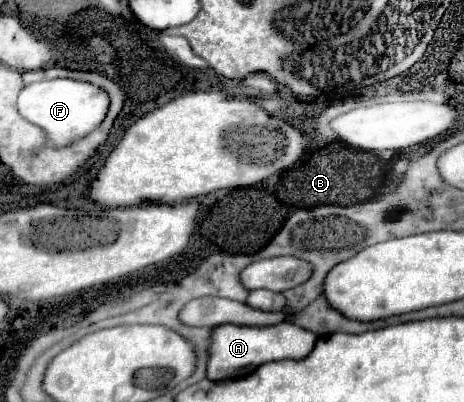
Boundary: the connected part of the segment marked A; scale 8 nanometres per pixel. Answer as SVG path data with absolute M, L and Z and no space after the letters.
M282 322L274 326L250 328L236 324L222 324L214 328L212 344L210 344L210 362L208 362L208 378L210 380L226 380L238 378L254 372L254 368L274 362L274 360L304 360L310 354L318 336L310 330L304 330L292 322Z

